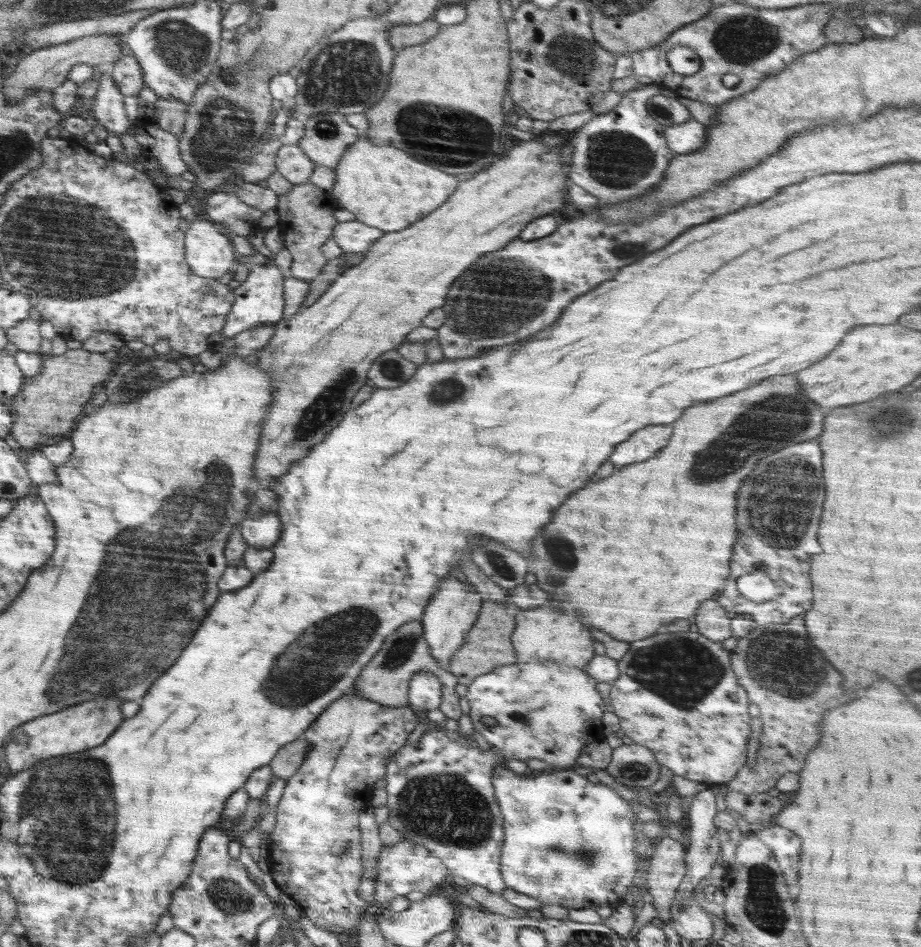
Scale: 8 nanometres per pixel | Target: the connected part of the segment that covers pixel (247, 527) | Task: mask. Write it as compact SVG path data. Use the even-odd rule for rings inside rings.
M267 512L264 516L256 515L253 518L242 519L239 529L244 541L250 547L270 549L280 540L282 534L282 521L273 512Z

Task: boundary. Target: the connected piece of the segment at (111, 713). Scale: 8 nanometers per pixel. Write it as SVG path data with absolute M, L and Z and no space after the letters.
M102 696L94 698L88 702L80 702L78 706L70 706L62 712L48 714L42 718L35 718L34 722L26 722L26 726L18 726L14 729L14 738L10 738L10 746L6 746L6 764L10 772L20 772L26 770L50 757L61 757L62 755L72 754L84 748L96 748L100 746L124 720L120 706L124 702L112 696Z

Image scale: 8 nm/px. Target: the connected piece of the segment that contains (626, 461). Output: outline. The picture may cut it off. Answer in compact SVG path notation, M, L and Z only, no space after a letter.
M672 424L646 426L632 434L622 444L618 444L614 454L610 456L610 462L616 468L654 458L657 452L668 444L672 433Z

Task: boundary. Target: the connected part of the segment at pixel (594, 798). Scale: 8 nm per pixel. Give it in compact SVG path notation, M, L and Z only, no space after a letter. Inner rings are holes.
M496 766L492 788L503 817L504 839L500 862L508 889L536 898L541 903L564 908L588 908L590 904L607 904L614 908L625 900L627 893L634 894L632 889L639 861L633 831L636 815L628 800L620 797L612 787L603 783L594 784L572 768L525 776Z

